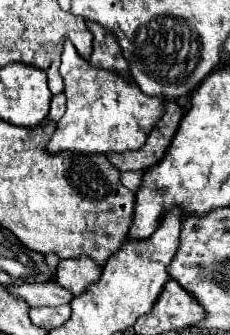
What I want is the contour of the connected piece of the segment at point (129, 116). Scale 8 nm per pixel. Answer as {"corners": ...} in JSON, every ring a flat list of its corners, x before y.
{"corners":[[66,40,60,64,60,76,64,78,66,112,56,124,56,132,50,138,46,150,58,154,64,150,78,154,110,154,142,148,156,120,162,116,162,98,146,96,138,86,128,84,122,76,90,66,78,56,72,42]]}

